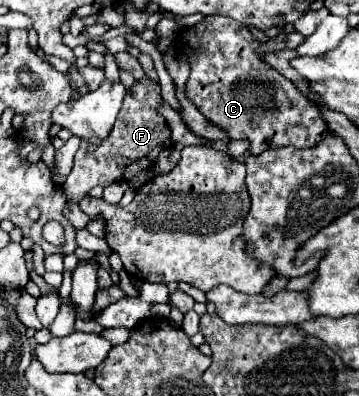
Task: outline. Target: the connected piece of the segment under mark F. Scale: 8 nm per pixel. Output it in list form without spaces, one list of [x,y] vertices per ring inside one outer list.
[[[142,78],[132,86],[132,90],[126,94],[126,98],[122,102],[122,108],[120,108],[120,114],[116,118],[110,138],[102,146],[98,146],[98,150],[92,154],[84,152],[86,150],[84,142],[82,142],[80,150],[76,152],[74,168],[62,186],[68,202],[78,204],[82,198],[88,196],[88,192],[94,186],[106,188],[112,182],[130,180],[138,170],[150,168],[156,162],[156,156],[160,150],[172,146],[170,128],[168,128],[166,120],[156,112],[158,102],[160,102],[160,86],[154,80]]]

